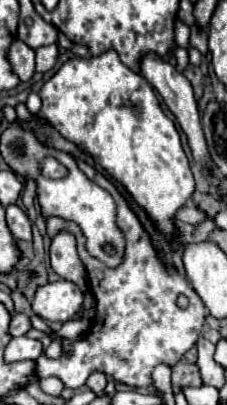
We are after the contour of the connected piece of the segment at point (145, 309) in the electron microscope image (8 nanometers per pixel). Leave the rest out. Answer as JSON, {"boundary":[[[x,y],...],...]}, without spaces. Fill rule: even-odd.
{"boundary":[[[89,167],[89,171],[91,173],[87,177],[105,191],[109,191],[115,199],[117,227],[123,231],[125,237],[125,255],[117,267],[107,267],[105,263],[89,255],[85,247],[85,235],[77,223],[59,217],[47,219],[49,237],[53,237],[59,229],[75,233],[77,251],[87,269],[91,291],[97,301],[97,315],[93,327],[83,337],[83,341],[63,339],[63,349],[71,347],[73,355],[61,355],[59,359],[47,359],[45,355],[41,355],[37,359],[37,375],[41,379],[57,377],[63,381],[65,387],[79,389],[87,383],[91,373],[99,371],[131,387],[149,387],[153,383],[151,371],[159,363],[175,365],[185,355],[185,351],[189,351],[197,343],[205,321],[205,305],[201,303],[199,295],[193,291],[191,283],[183,275],[179,275],[177,271],[169,271],[157,259],[149,235],[143,231],[139,219],[129,209],[125,199],[119,195],[115,185],[107,181],[101,173],[97,173],[93,167]],[[179,295],[185,295],[189,299],[189,305],[185,309],[177,305]]]}

